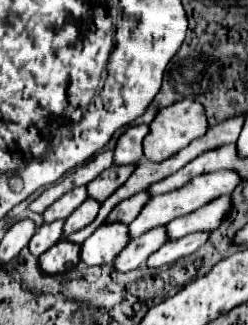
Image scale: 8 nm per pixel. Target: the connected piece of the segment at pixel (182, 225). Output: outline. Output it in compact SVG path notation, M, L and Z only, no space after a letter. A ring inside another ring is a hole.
M221 196L221 198L215 198L213 202L201 206L199 210L169 222L165 226L165 230L169 232L169 240L179 240L179 238L183 238L187 234L193 234L193 232L215 230L225 220L225 216L229 214L229 208L231 208L229 196Z

